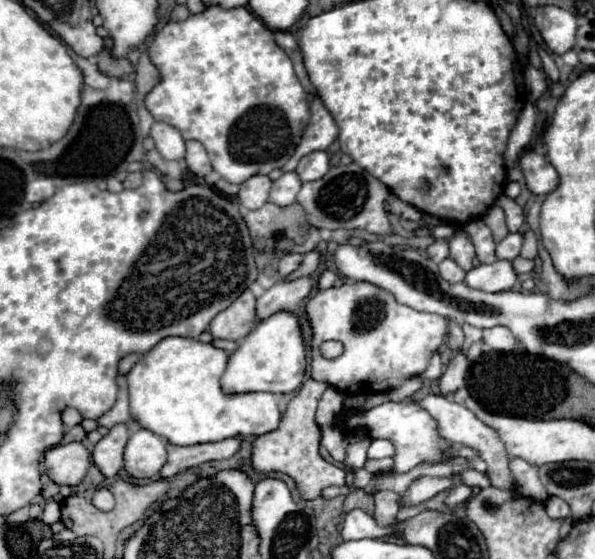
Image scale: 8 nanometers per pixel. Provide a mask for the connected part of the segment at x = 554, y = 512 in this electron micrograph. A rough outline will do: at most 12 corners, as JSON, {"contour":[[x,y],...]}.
{"contour":[[555,496],[545,504],[549,518],[571,516],[569,504]]}

